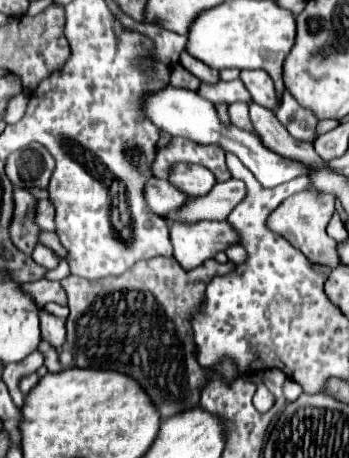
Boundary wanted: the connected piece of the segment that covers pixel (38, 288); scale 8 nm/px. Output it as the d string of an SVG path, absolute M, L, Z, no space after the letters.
M39 280L33 284L23 284L21 290L25 294L31 294L33 302L37 304L37 308L41 310L47 302L57 302L57 304L65 304L67 296L65 290L61 288L59 282L49 282L49 280Z

